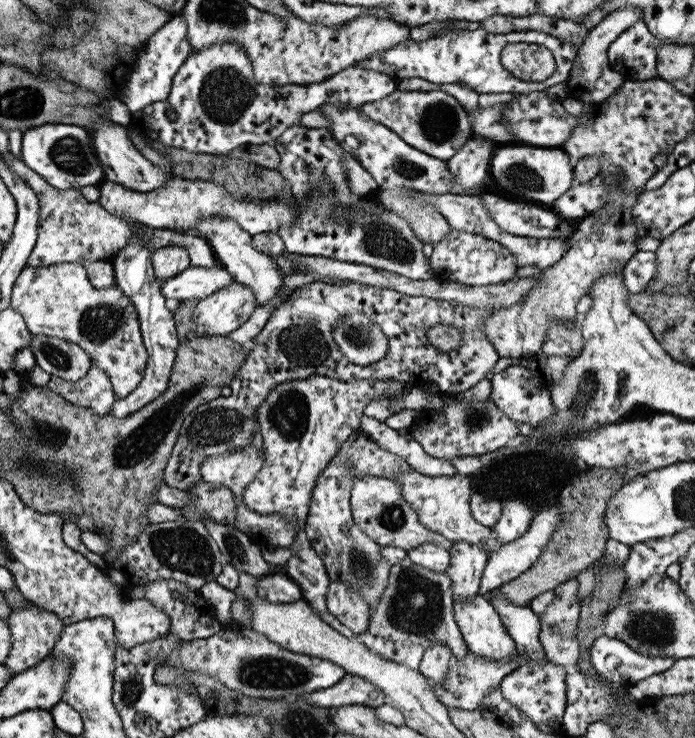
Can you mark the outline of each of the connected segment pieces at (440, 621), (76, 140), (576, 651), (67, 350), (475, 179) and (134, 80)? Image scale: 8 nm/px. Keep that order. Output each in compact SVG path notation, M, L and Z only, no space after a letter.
M410 557L400 559L391 566L388 586L381 596L379 605L370 617L368 628L357 638L369 648L370 652L378 652L384 658L402 663L414 670L418 670L425 648L429 648L434 643L444 643L449 646L453 652L453 659L462 660L470 650L456 624L453 602L452 581L445 572L441 573L421 567Z
M44 123L23 132L21 156L28 165L52 186L60 190L99 186L105 174L89 130L72 124Z
M574 577L559 584L553 588L552 592L554 593L553 601L545 608L544 612L537 614L541 628L538 638L545 650L547 660L552 664L561 664L565 667L577 663L581 655L577 639L581 613L581 596L577 578Z
M31 334L27 346L32 349L36 364L42 370L68 382L78 382L86 378L92 366L89 354L67 340Z
M482 137L468 139L463 147L445 161L453 176L454 194L462 195L464 190L476 188L489 174L489 160L492 151L500 146Z
M182 13L172 15L164 26L146 40L143 49L137 55L133 71L129 73L126 84L120 92L119 97L123 103L134 112L154 102L167 102L174 75L192 52L192 45L188 42L186 19Z

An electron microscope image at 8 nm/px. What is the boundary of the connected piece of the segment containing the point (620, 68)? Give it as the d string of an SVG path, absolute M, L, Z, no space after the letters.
M643 20L618 36L608 47L608 62L626 80L650 80L657 74L657 48L671 45L669 41L656 39Z

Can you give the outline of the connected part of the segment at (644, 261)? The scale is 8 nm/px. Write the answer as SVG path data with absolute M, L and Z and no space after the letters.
M637 251L624 269L624 284L630 293L642 294L657 272L657 255L650 252Z

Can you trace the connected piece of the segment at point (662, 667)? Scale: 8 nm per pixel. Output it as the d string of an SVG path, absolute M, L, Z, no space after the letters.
M604 635L594 640L589 655L598 674L627 688L639 680L668 670L675 661L670 656L644 656L621 640Z

